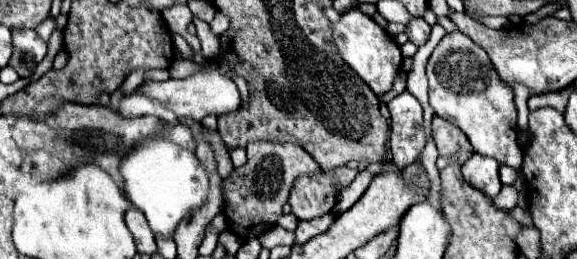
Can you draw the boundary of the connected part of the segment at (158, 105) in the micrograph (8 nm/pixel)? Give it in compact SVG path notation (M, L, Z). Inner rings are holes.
M133 93L133 95L125 95L121 99L121 105L119 105L119 113L125 117L125 119L133 119L133 117L143 117L143 115L153 115L161 121L167 123L167 127L175 127L177 125L177 117L171 109L167 109L161 101L157 99L151 99L143 93Z

